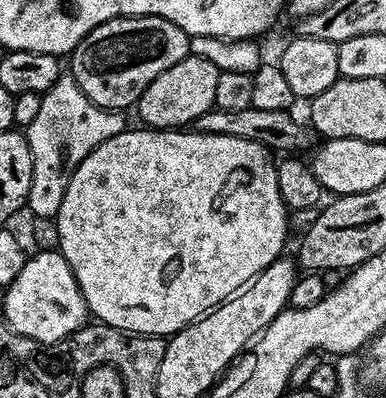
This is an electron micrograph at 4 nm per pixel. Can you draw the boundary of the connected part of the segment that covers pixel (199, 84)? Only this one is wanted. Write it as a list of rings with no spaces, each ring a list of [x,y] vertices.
[[[193,55],[184,56],[171,70],[163,70],[147,90],[138,98],[135,112],[141,115],[140,123],[162,130],[181,130],[192,125],[203,114],[213,111],[217,100],[217,87],[221,84],[223,73],[207,58]]]

